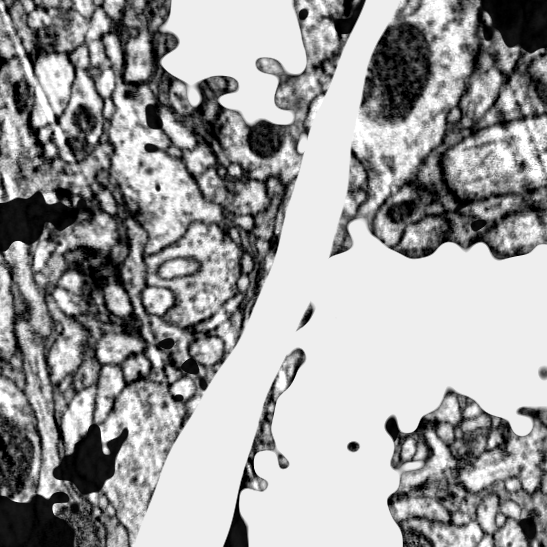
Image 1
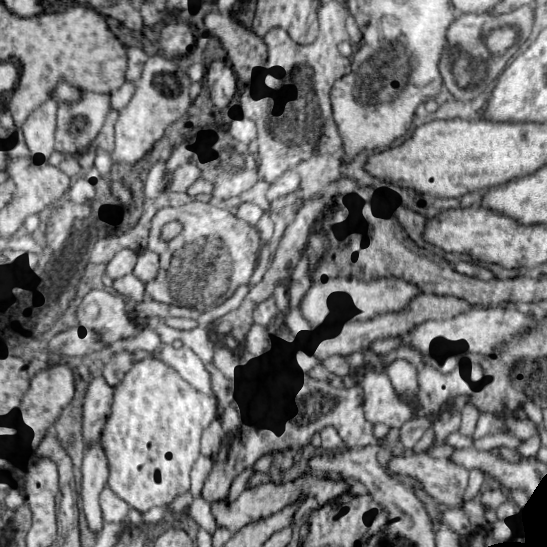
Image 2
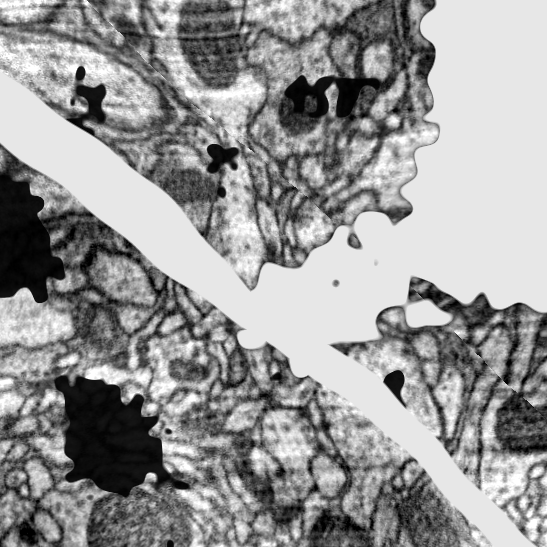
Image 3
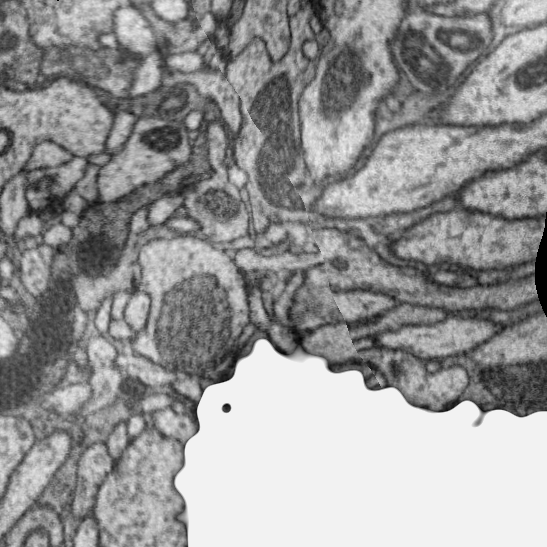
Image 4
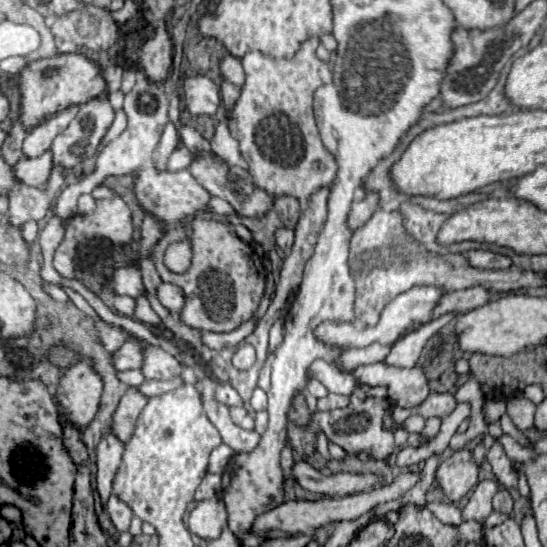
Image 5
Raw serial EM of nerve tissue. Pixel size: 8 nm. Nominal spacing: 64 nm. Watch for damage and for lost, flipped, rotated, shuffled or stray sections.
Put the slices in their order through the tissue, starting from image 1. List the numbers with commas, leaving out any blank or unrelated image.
1, 3, 5, 2, 4

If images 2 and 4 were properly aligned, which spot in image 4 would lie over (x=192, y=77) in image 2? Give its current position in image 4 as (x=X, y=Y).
(x=187, y=130)

